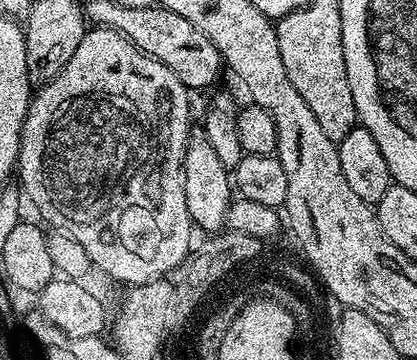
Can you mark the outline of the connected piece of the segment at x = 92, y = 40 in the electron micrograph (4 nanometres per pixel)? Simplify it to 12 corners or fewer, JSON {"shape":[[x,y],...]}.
{"shape":[[109,27],[31,96],[18,179],[127,285],[193,246],[185,87]]}

